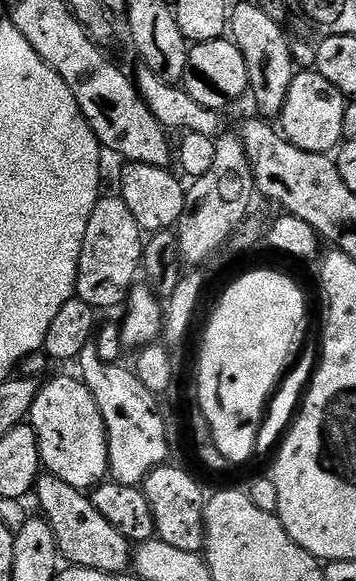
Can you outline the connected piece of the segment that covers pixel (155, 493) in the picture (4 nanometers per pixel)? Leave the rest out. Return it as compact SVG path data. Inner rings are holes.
M173 464L154 468L142 484L142 491L154 512L155 537L182 552L200 554L204 548L204 507L206 493L184 470Z

